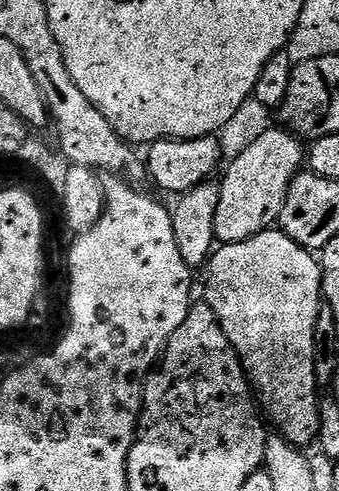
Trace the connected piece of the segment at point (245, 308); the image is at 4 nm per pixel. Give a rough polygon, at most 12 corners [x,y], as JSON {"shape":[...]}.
{"shape":[[272,227],[205,266],[266,420],[319,436],[316,254]]}

